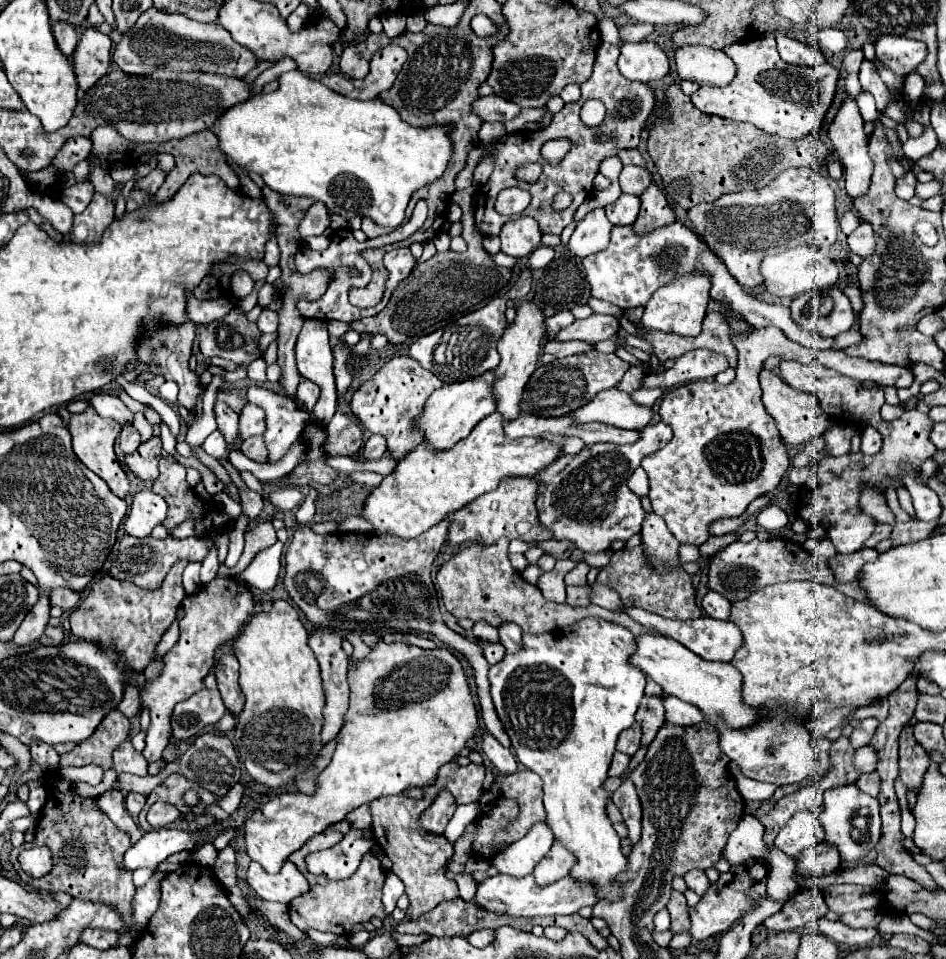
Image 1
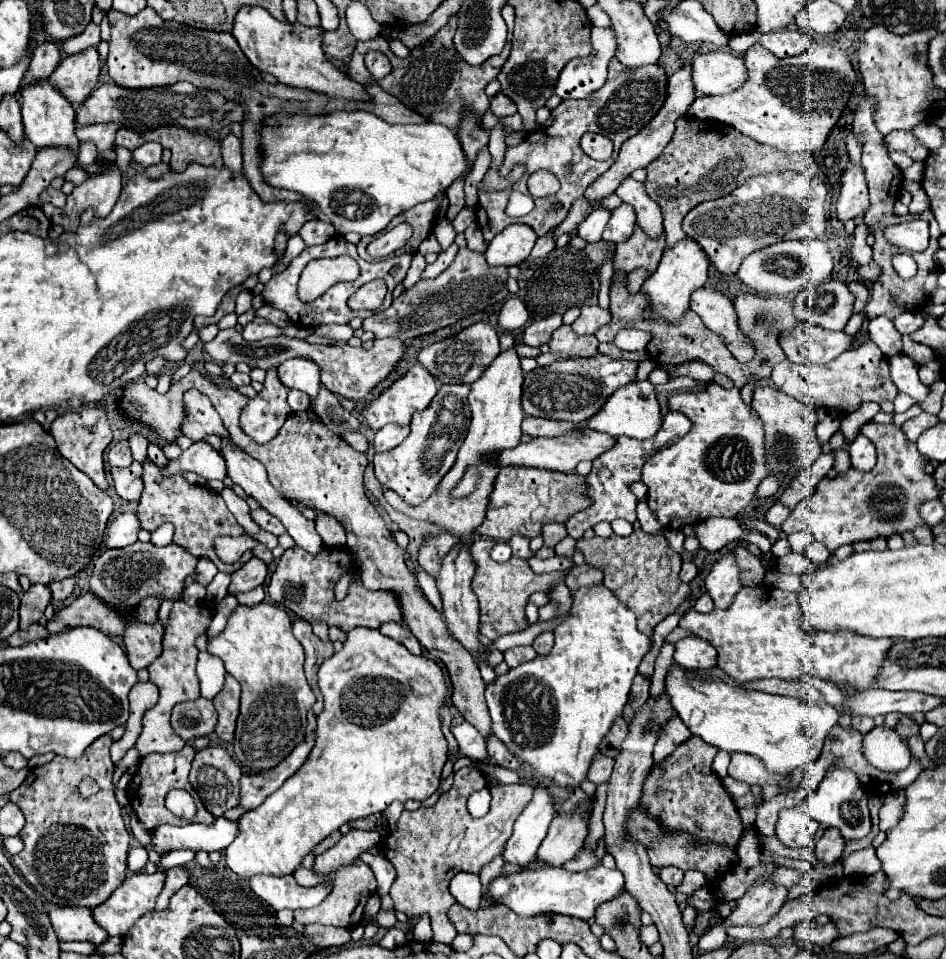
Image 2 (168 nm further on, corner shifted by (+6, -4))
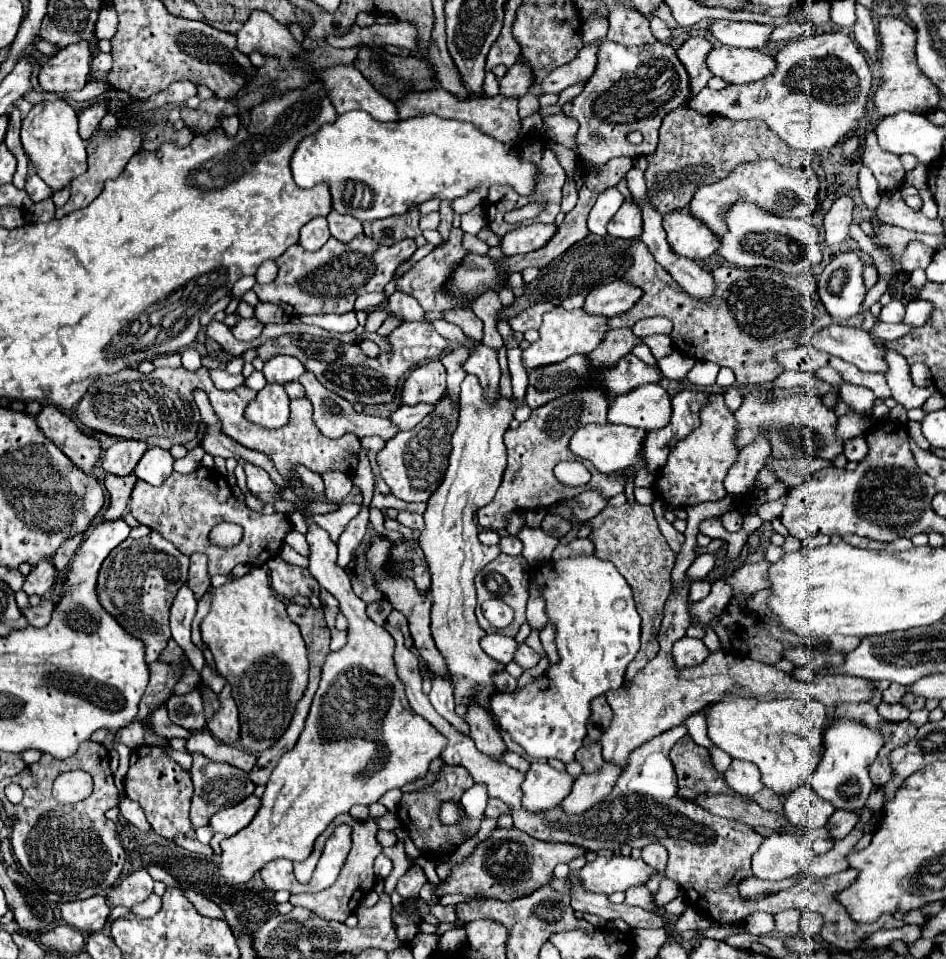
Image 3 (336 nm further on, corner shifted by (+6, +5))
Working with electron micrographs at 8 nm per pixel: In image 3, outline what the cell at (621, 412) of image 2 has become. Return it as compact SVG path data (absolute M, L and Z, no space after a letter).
M643 384L617 396L607 412L611 424L637 426L643 430L665 428L671 420L671 398L659 384Z

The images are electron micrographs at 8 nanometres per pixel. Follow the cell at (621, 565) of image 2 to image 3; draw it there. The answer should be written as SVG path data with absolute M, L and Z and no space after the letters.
M625 502L619 508L607 506L589 522L593 526L589 540L595 544L595 556L609 560L617 566L617 570L633 590L635 608L641 616L641 650L637 652L625 674L625 680L631 680L659 652L657 634L663 618L663 604L671 592L671 570L675 554L659 532L651 506L639 502Z

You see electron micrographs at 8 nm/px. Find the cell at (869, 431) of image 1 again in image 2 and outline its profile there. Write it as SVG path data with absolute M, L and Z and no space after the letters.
M857 435L857 439L847 449L849 449L849 455L851 455L851 465L855 469L871 471L875 467L875 461L877 461L875 445L871 441L867 441L867 437Z

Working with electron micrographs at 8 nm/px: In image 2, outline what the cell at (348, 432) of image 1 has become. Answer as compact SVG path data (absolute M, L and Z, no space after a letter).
M359 431L343 433L343 437L341 437L341 439L345 439L353 449L357 449L357 451L361 451L361 453L365 453L365 451L369 449L369 441L367 441Z

